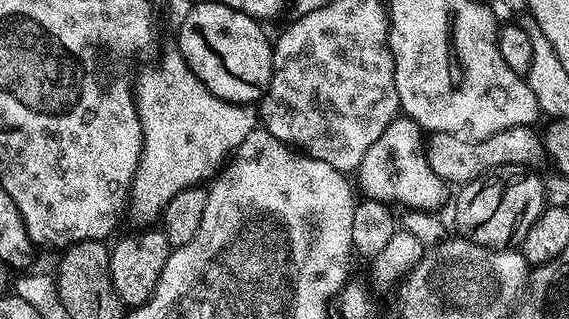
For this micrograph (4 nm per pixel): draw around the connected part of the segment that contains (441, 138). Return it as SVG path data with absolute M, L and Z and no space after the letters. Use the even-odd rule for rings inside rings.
M520 124L507 130L499 130L499 134L491 134L482 140L466 138L451 132L434 132L424 145L424 154L431 170L445 180L449 186L470 184L476 176L484 176L493 168L504 164L524 164L537 166L543 160L543 140L533 126Z

